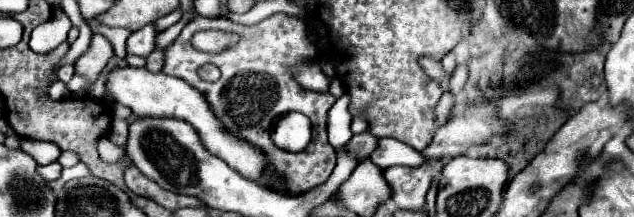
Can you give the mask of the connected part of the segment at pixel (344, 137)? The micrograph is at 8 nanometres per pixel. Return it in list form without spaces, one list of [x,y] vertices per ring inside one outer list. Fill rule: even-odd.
[[[342,95],[328,111],[328,141],[334,149],[342,149],[350,141],[350,121],[352,115],[348,113],[348,95]]]

